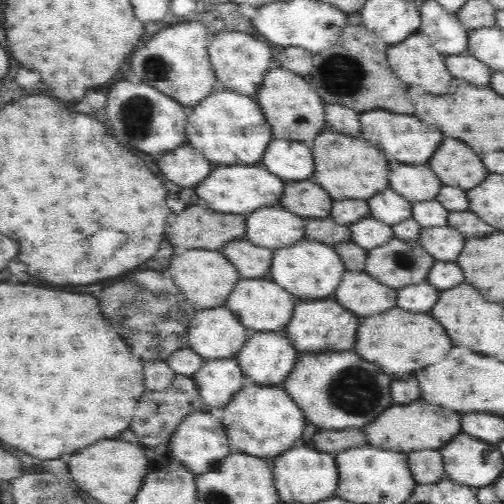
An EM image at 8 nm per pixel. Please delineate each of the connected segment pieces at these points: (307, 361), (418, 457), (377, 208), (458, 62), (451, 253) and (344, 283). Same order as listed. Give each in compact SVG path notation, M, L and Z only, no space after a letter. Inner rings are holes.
M336 352L318 356L306 354L296 362L284 384L286 392L304 410L308 422L328 430L364 426L392 404L390 398L392 378L388 374L382 374L376 364L366 362L354 352ZM342 410L356 410L356 412L342 412Z
M420 449L408 453L408 465L417 483L434 484L445 478L444 459L438 449Z
M388 188L366 199L370 216L390 225L412 217L412 202Z
M466 52L447 55L444 62L453 78L467 80L478 87L489 87L491 76L495 72L493 68Z
M448 224L440 227L423 227L416 239L436 261L450 262L456 260L467 240L460 231Z
M347 270L333 292L344 308L360 316L370 316L396 306L397 289L378 282L365 271Z

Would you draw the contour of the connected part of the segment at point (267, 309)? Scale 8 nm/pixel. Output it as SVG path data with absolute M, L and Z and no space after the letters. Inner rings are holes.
M241 278L228 295L225 307L229 308L251 332L256 330L276 330L286 326L293 315L300 298L290 294L276 282L260 278Z

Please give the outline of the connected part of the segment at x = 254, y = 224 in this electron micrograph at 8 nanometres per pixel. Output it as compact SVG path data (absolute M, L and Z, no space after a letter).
M262 208L246 220L246 238L254 245L266 248L290 246L305 236L306 218L300 218L284 208Z

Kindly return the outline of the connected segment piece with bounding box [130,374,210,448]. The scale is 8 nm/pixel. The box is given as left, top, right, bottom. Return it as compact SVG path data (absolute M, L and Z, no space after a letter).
M176 374L172 386L168 386L168 390L152 390L146 391L140 397L140 404L136 408L136 416L132 418L132 430L136 432L140 445L146 448L153 448L158 444L169 443L172 434L176 432L176 428L180 425L180 421L189 414L195 412L208 412L210 408L202 400L197 384L189 376Z

